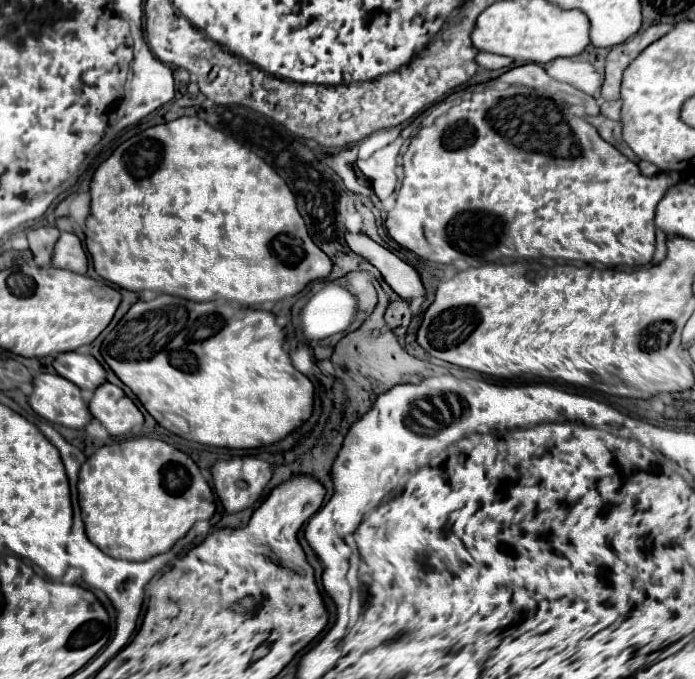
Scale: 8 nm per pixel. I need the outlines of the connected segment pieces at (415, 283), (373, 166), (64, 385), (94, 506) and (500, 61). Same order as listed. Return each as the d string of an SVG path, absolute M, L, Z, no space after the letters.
M347 231L345 241L353 253L365 257L373 267L377 267L383 279L389 283L389 287L403 299L413 299L425 293L419 273L411 265L401 261L397 255L393 255L389 249L375 243L365 233Z
M397 137L393 143L373 153L369 159L357 161L359 169L371 181L371 187L381 201L387 199L395 191L395 185L397 185L397 175L395 175L397 161L395 159L399 155L401 143L403 143L403 137Z
M37 373L33 377L29 405L43 419L71 429L85 429L93 419L81 389L53 373Z
M147 437L127 439L97 449L79 471L79 505L87 537L103 553L129 561L147 561L159 553L167 553L197 521L209 521L215 515L213 491L203 479L197 463L173 445Z
M479 53L479 57L475 61L487 69L501 69L501 67L509 67L513 63L511 57L503 57L503 55L495 55L495 53Z

